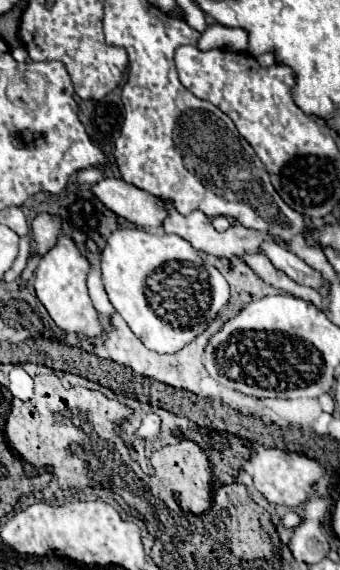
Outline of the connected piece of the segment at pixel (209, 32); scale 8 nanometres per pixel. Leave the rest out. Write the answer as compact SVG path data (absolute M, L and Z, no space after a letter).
M208 24L206 30L200 34L200 40L196 48L202 48L202 52L210 48L226 48L228 52L248 52L248 38L246 32L240 28L226 28L220 24Z

